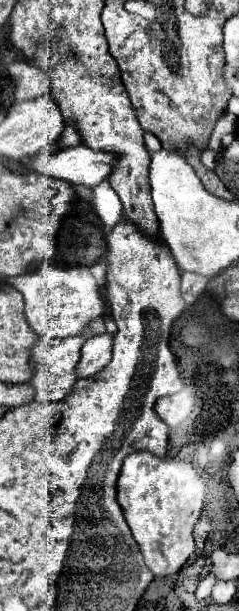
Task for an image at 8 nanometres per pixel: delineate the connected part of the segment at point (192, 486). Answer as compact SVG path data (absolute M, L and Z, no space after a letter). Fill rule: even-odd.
M132 452L120 468L118 504L154 576L176 574L194 554L192 530L204 508L206 484L196 468L180 458L158 458L152 452Z

